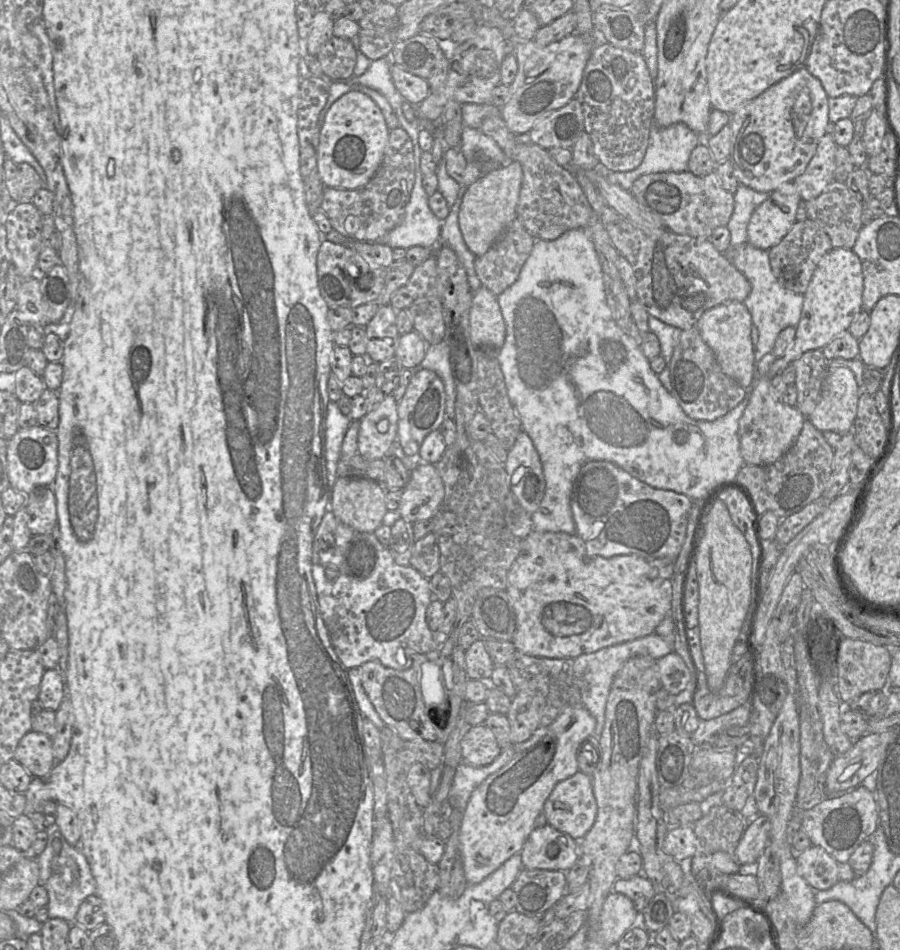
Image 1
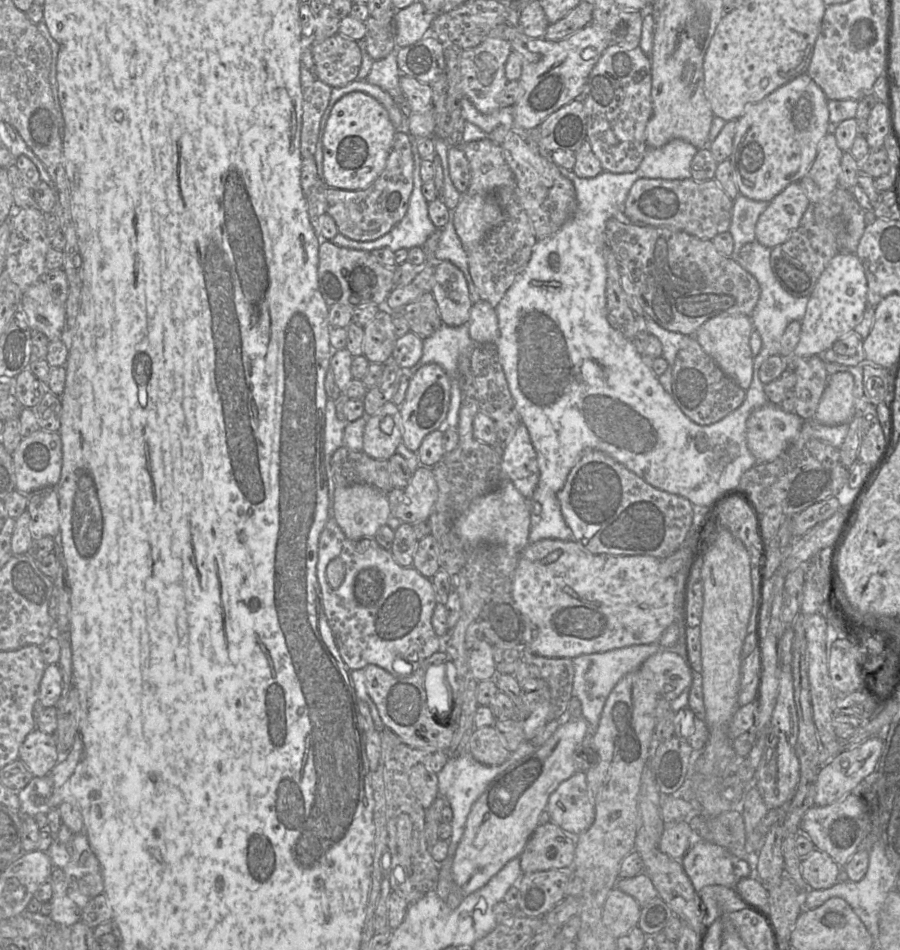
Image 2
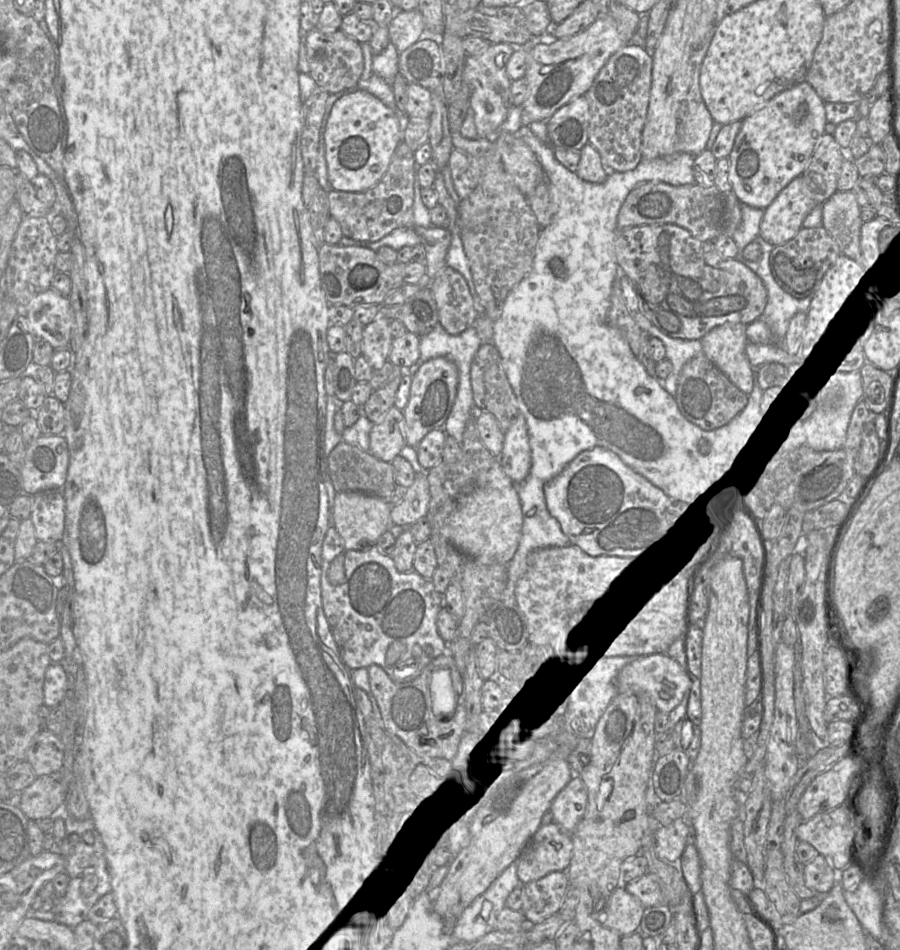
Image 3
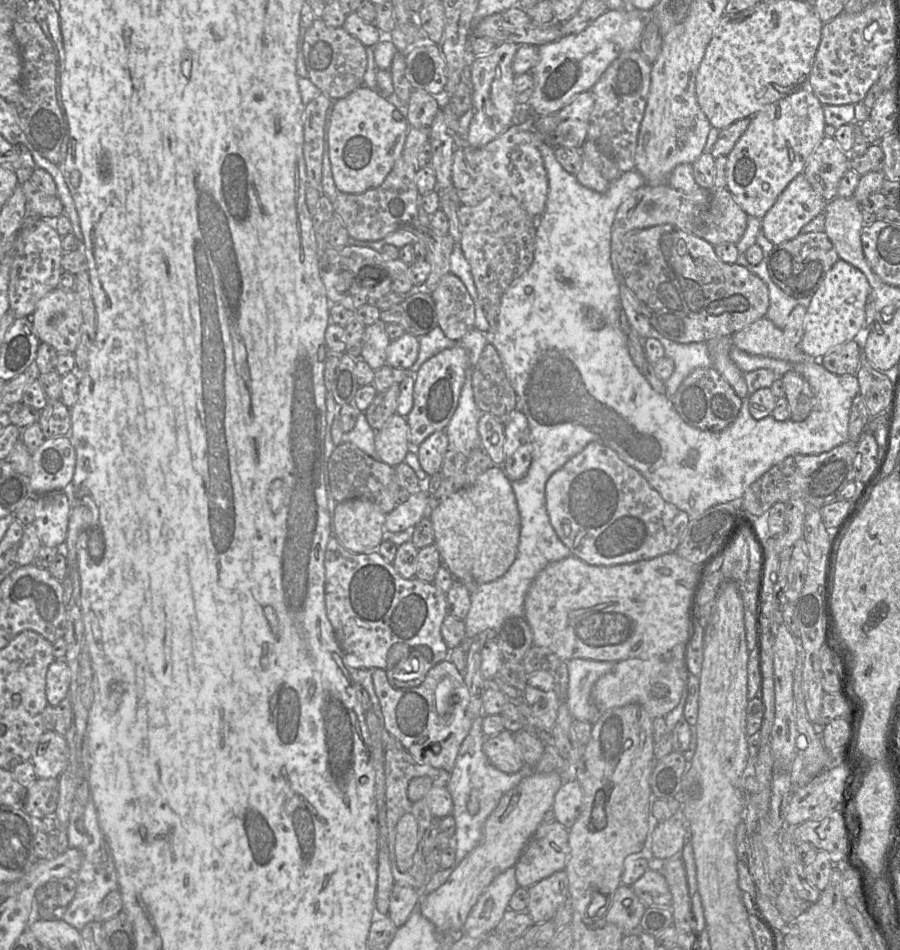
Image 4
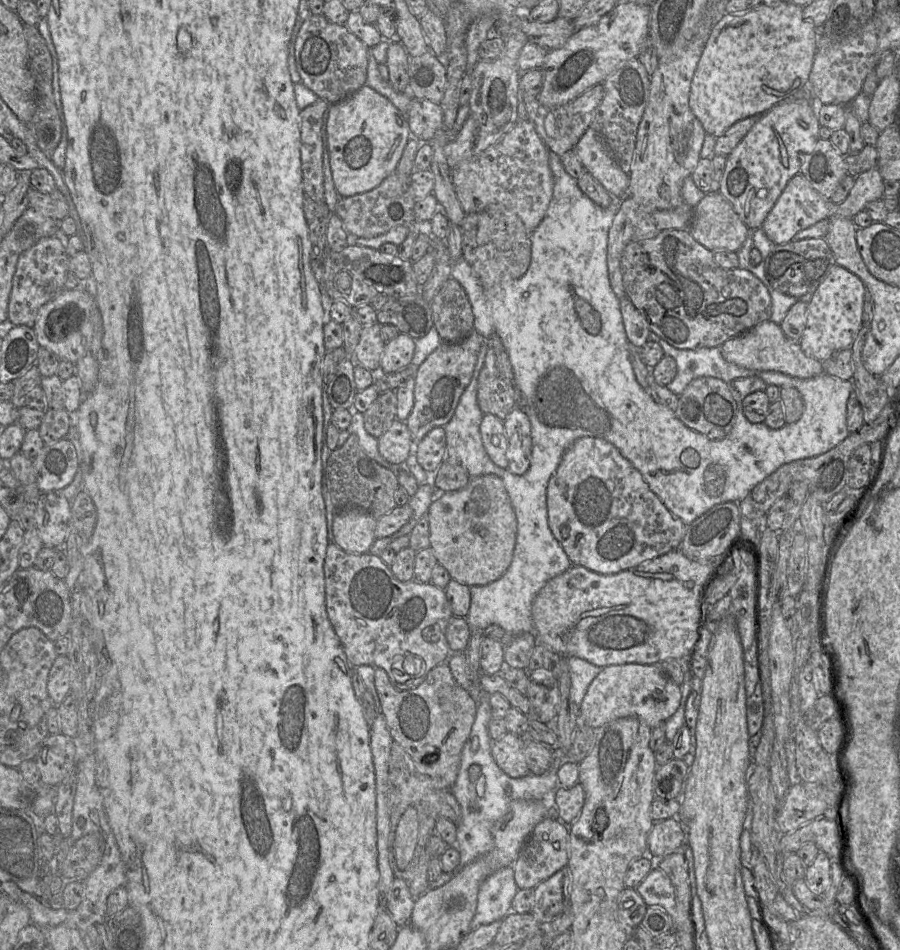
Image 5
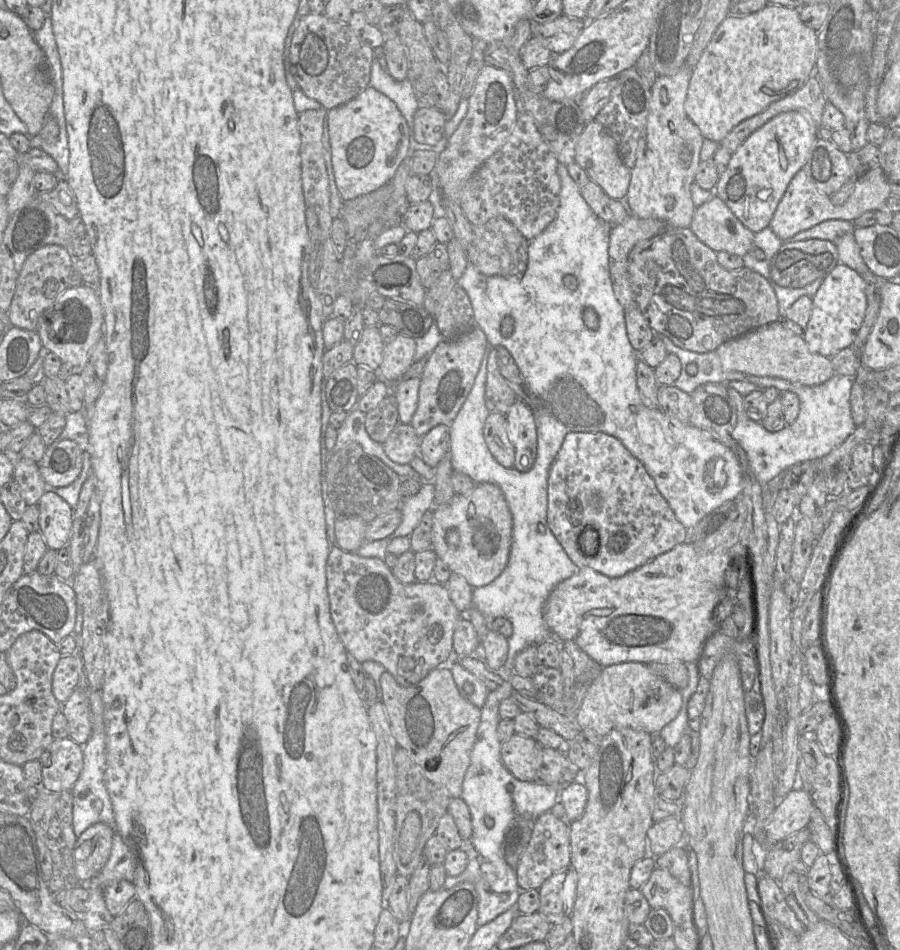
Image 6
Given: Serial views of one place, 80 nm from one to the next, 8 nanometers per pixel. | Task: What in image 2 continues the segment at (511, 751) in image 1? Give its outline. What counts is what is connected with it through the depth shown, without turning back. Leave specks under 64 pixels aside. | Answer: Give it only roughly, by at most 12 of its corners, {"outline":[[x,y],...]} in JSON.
{"outline":[[524,741],[501,765],[466,751],[438,774],[439,795],[452,809],[448,856],[455,856],[473,804],[488,785],[534,751]]}

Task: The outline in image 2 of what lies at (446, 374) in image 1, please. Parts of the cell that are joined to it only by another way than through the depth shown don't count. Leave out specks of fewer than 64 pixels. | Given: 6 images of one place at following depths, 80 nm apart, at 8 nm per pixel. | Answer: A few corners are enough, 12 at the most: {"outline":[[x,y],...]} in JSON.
{"outline":[[442,324],[423,340],[421,359],[405,375],[435,363],[447,374],[450,406],[439,429],[457,428],[458,358],[476,343],[468,324]]}

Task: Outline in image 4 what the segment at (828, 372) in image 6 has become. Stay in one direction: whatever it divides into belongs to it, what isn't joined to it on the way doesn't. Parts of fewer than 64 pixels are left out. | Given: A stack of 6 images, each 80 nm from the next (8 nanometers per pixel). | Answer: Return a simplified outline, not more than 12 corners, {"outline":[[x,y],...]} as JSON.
{"outline":[[765,317],[731,337],[750,355],[790,363],[809,358]]}

